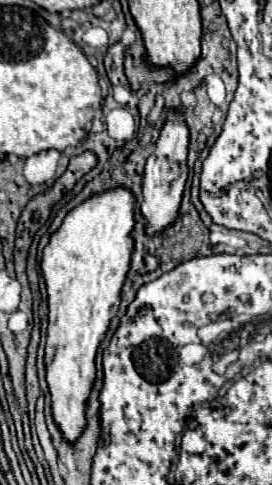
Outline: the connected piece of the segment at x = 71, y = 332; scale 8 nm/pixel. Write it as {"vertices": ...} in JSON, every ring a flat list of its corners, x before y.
{"vertices":[[123,188,109,190,101,196,91,196,65,216,61,228,51,236,43,250,41,272,47,284,49,300,49,326,45,340,47,384,51,392,53,420,69,444,75,444,87,426,85,410,95,382,95,354,109,328,109,320,117,314,119,308,119,294,133,252,133,240,129,236,133,228,133,202,133,194]]}

